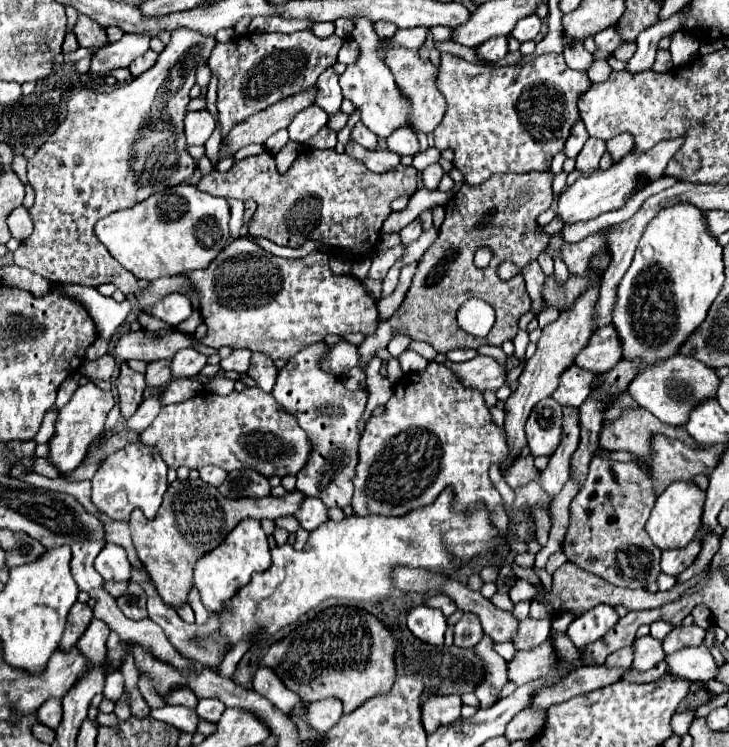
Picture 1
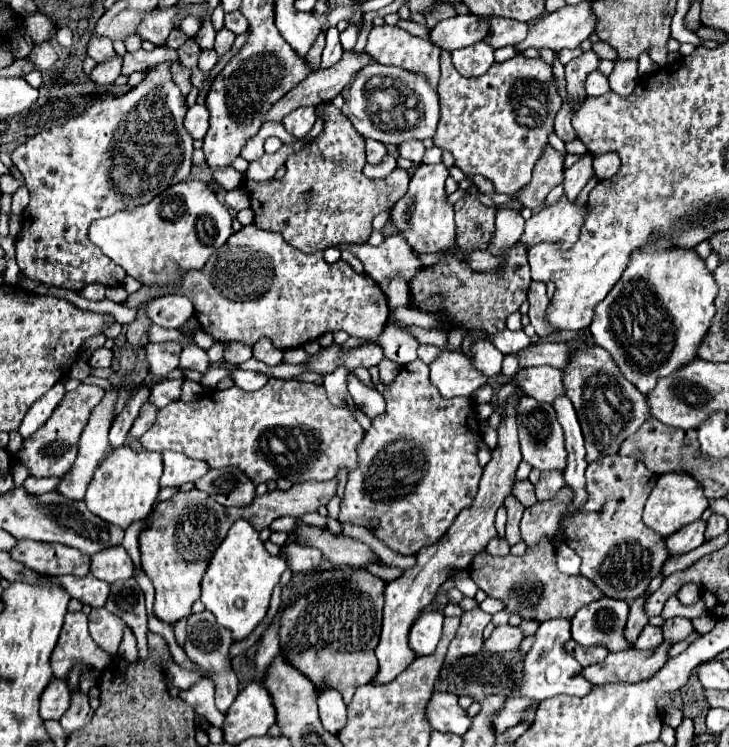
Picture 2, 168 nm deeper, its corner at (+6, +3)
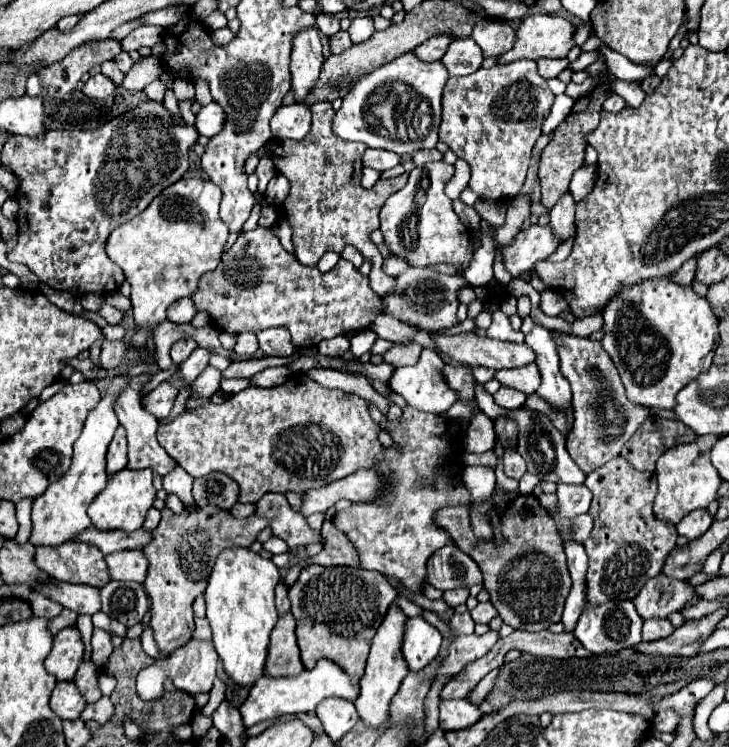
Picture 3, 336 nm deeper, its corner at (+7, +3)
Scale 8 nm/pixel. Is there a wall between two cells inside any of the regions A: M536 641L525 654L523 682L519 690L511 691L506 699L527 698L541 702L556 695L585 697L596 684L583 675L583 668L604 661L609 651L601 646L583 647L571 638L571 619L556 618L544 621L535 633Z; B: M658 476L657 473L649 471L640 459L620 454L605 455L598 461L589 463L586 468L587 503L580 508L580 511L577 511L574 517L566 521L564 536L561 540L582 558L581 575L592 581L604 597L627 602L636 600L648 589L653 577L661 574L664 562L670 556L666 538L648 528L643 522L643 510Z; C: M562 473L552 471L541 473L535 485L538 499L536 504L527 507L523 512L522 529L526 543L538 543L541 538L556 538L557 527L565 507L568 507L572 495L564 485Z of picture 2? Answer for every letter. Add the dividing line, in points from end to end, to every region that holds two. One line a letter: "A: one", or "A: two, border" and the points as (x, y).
A: two, border (570, 637), (563, 644), (563, 648), (583, 667)
B: one
C: two, border (564, 486), (556, 492), (554, 498), (538, 502)

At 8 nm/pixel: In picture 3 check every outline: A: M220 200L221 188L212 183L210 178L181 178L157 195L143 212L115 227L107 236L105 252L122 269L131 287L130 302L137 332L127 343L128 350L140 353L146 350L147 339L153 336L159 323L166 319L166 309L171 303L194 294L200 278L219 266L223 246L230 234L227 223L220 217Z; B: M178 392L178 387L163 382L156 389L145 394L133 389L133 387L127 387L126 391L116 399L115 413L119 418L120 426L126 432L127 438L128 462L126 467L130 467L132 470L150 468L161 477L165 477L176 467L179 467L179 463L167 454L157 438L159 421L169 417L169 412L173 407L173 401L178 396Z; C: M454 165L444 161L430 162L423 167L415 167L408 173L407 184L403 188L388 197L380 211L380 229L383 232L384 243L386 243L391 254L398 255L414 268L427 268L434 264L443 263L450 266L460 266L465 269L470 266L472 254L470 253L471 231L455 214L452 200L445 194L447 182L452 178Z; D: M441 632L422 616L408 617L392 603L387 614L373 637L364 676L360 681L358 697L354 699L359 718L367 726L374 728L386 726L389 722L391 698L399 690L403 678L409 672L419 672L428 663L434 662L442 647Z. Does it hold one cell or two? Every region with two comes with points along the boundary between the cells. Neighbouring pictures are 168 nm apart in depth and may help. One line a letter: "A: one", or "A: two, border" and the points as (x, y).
A: one
B: two, border (143, 393), (140, 399), (141, 406), (158, 421)
C: one
D: two, border (409, 618), (404, 626), (401, 645), (401, 652), (409, 671)

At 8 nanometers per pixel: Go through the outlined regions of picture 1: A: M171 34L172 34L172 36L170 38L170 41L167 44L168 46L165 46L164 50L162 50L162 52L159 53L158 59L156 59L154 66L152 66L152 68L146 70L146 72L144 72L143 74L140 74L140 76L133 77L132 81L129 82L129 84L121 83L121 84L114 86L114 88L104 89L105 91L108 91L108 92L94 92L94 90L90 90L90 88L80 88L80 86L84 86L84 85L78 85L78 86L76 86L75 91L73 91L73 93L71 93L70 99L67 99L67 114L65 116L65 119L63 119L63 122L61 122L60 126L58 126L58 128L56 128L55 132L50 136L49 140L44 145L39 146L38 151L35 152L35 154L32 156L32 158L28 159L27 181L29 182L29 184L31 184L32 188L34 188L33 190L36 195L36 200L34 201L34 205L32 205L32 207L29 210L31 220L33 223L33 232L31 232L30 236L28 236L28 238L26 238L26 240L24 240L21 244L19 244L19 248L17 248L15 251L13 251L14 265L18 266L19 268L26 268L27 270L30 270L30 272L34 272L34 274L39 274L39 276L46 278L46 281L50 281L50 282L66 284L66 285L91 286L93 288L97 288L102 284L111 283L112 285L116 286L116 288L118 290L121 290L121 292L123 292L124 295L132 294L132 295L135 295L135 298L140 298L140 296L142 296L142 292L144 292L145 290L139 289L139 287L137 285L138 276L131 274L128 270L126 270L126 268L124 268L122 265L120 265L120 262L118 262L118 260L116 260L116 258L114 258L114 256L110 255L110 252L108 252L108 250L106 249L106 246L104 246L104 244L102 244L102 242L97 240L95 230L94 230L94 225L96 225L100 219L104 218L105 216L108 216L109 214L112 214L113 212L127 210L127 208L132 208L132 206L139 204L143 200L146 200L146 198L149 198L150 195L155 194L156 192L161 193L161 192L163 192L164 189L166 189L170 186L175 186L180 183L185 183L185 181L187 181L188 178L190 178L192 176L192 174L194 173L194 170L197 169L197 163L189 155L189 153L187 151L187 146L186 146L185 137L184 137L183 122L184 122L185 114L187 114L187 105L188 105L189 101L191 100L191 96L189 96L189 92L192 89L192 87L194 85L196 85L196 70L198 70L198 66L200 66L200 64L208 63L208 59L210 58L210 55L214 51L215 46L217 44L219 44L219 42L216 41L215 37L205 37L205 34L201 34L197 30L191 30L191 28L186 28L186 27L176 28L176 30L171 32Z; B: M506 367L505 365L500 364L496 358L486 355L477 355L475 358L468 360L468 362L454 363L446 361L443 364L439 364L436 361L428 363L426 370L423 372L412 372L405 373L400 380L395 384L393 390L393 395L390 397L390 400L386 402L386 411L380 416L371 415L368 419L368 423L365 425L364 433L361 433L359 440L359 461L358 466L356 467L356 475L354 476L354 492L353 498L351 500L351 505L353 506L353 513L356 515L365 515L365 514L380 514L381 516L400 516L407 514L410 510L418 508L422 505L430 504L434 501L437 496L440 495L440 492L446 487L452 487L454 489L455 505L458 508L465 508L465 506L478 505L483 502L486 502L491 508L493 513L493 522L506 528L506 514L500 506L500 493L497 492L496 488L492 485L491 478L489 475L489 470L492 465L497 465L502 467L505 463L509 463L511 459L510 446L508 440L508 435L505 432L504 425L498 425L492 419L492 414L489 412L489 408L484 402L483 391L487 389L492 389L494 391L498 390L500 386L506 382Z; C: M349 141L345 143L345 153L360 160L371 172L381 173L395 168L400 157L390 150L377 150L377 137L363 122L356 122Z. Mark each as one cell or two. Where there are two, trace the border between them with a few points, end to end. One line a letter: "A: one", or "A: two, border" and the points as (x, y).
A: one
B: two, border (445, 363), (463, 382), (482, 391)
C: two, border (350, 138), (365, 147), (375, 149)

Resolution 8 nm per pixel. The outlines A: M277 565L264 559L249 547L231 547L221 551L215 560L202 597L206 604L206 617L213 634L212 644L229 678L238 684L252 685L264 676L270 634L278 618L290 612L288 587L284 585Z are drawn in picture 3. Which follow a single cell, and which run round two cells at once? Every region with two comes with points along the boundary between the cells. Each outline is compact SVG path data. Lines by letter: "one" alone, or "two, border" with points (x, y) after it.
A: two, border (281, 582), (275, 586), (273, 592), (274, 607), (278, 617)

